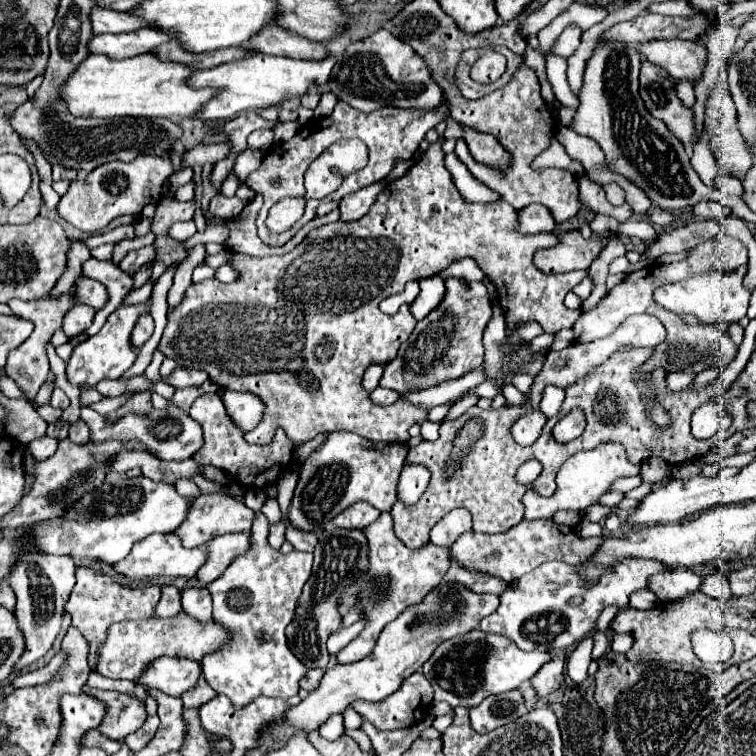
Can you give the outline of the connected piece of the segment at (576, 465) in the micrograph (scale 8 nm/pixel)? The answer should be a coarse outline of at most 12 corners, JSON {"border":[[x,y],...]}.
{"border":[[623,445],[569,457],[553,497],[523,497],[525,519],[595,505],[617,477],[639,473]]}

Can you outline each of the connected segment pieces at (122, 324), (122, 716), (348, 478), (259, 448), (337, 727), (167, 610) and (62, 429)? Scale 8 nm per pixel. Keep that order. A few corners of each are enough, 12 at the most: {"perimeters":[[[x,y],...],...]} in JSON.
{"perimeters":[[[149,303],[119,305],[67,363],[71,383],[119,379],[135,361],[131,333]],[[93,689],[81,691],[105,705],[97,731],[123,741],[147,719],[135,695]],[[331,433],[301,465],[299,531],[397,499],[407,449]],[[219,393],[189,415],[203,429],[197,463],[211,463],[243,487],[275,485],[291,463],[283,429],[251,445]],[[329,717],[319,727],[325,739],[337,739],[343,735],[343,717]],[[163,585],[155,607],[157,617],[173,617],[181,611],[179,589]],[[57,421],[47,427],[47,435],[65,439],[69,431],[67,421]]]}

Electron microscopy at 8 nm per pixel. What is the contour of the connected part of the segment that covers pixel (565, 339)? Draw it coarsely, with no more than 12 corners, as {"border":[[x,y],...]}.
{"border":[[561,329],[551,349],[563,349],[575,341],[573,329]]}

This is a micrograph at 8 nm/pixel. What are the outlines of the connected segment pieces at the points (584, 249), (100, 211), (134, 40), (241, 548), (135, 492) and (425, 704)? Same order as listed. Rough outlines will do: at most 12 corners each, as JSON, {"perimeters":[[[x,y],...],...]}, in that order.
{"perimeters":[[[555,229],[557,245],[535,251],[539,269],[589,269],[603,237]],[[169,157],[103,163],[57,215],[85,233],[157,203]],[[159,29],[95,35],[89,51],[133,57],[169,43]],[[229,533],[209,543],[197,573],[209,585],[235,557],[251,549],[251,533]],[[119,477],[25,529],[45,553],[125,559],[175,533],[193,499]],[[407,677],[387,701],[351,707],[377,729],[403,729],[421,721],[431,683]]]}

